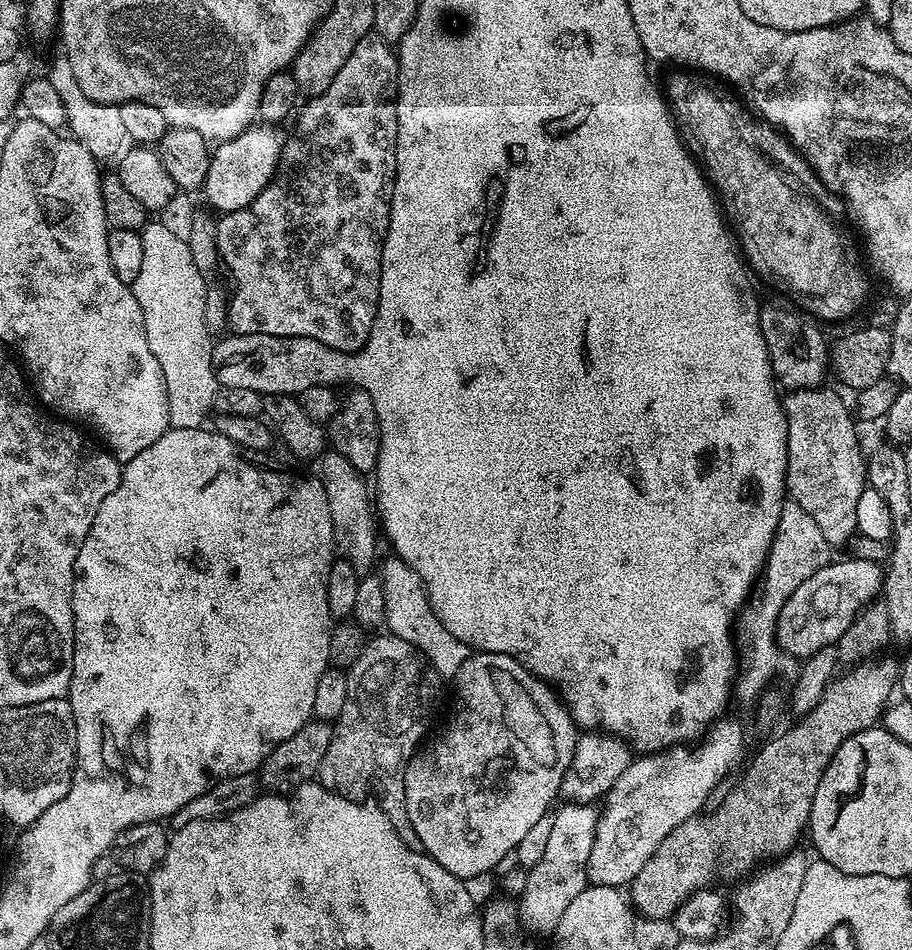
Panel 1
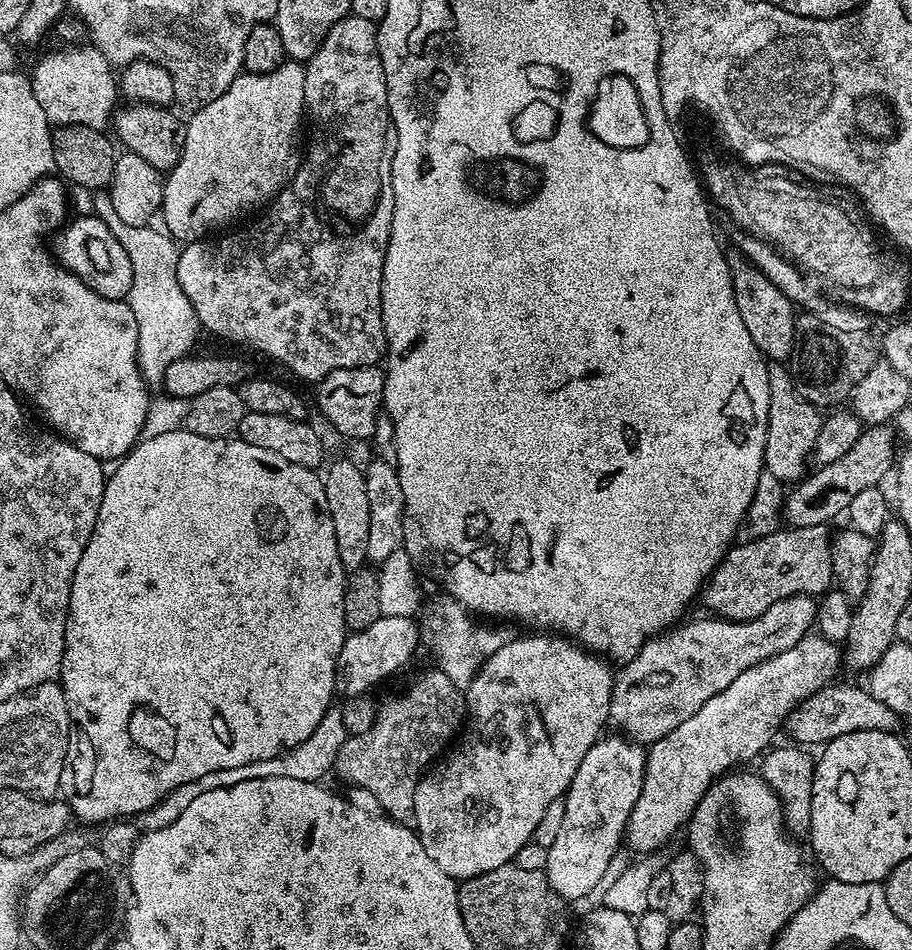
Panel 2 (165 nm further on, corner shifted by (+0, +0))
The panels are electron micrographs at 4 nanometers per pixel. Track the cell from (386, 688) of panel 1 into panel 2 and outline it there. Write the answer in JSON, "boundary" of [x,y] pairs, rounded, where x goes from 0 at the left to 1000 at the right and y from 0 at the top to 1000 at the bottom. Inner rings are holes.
{"boundary":[[[485,706],[465,707],[440,733],[432,734],[427,741],[416,742],[412,759],[404,768],[391,775],[382,775],[380,779],[375,781],[374,787],[370,789],[366,813],[367,815],[370,813],[382,824],[382,827],[396,829],[410,836],[413,847],[425,862],[446,872],[455,873],[454,832],[456,824],[459,823],[466,809],[492,786],[493,780],[501,774],[500,762],[508,763],[510,758],[511,733],[507,725],[498,722],[498,718],[493,718],[493,714]]]}

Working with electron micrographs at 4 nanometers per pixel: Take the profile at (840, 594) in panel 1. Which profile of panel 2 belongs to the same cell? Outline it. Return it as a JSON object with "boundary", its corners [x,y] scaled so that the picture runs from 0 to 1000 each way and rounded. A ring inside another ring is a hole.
{"boundary":[[[878,625],[857,629],[857,634],[849,634],[849,638],[840,642],[840,646],[826,653],[755,652],[725,668],[716,669],[709,678],[702,681],[702,687],[695,694],[683,700],[684,708],[674,713],[671,742],[667,748],[670,765],[675,765],[672,767],[679,768],[688,778],[696,779],[698,783],[715,784],[717,780],[735,773],[739,764],[748,764],[748,760],[752,760],[757,752],[765,752],[765,747],[770,747],[770,743],[774,743],[774,739],[779,739],[783,731],[796,726],[796,722],[800,722],[800,718],[805,718],[809,709],[822,705],[822,701],[849,688],[857,688],[857,684],[866,684],[866,680],[887,668],[895,657],[896,645],[896,633],[889,626]]]}

